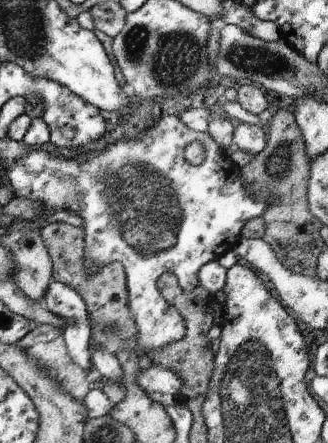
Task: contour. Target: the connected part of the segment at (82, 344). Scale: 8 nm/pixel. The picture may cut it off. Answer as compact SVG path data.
M51 281L43 300L44 307L67 322L63 329L65 346L71 360L86 372L91 368L89 338L91 329L85 301L70 286Z

